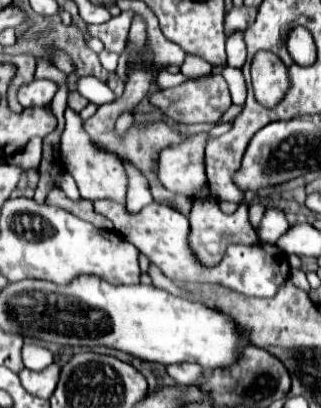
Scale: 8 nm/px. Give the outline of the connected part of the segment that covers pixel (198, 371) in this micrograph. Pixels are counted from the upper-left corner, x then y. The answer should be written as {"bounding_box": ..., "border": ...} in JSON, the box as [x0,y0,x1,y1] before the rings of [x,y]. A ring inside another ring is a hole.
{"bounding_box":[166,363,204,385],"border":[[[176,363],[176,365],[166,365],[168,375],[178,383],[178,385],[192,385],[196,381],[202,381],[204,369],[194,363]]]}

